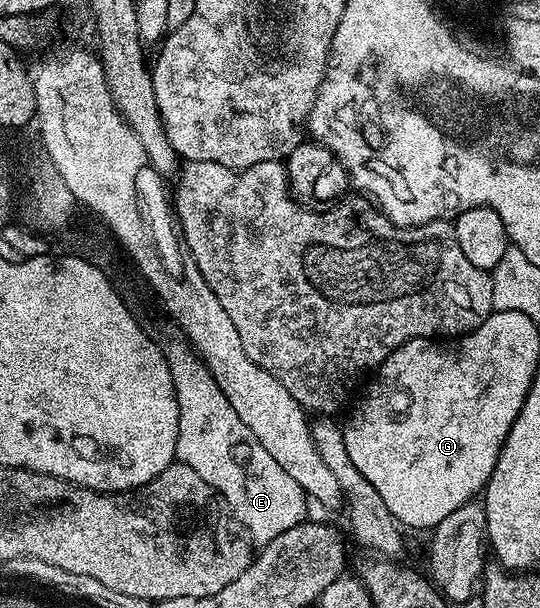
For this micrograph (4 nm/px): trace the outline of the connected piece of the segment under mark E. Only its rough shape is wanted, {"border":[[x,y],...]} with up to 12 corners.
{"border":[[192,346],[162,348],[176,461],[220,494],[253,546],[309,498],[238,419]]}

